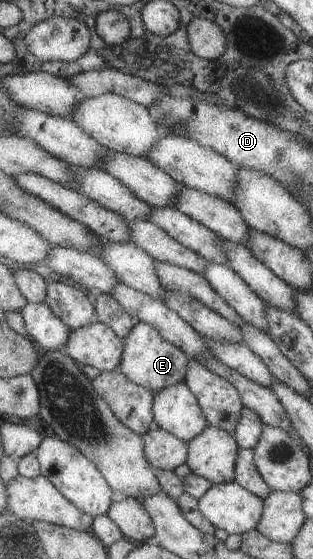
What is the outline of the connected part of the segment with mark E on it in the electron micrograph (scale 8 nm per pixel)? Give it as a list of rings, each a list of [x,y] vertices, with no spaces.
[[[138,322],[130,331],[126,339],[126,349],[122,355],[122,365],[119,368],[133,382],[146,386],[155,394],[166,387],[172,387],[186,381],[190,359],[183,349],[174,342],[168,341],[155,325],[146,322]]]

